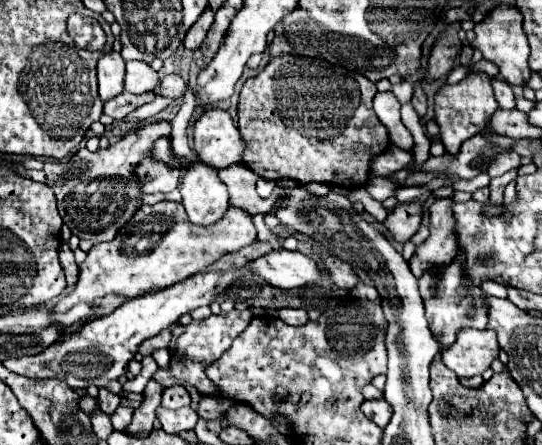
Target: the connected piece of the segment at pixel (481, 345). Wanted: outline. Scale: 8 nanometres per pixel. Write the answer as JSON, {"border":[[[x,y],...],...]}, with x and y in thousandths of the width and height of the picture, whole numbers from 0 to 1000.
{"border":[[[854,737],[843,764],[814,791],[817,818],[851,845],[891,840],[921,796],[921,773],[910,742],[873,742]]]}

